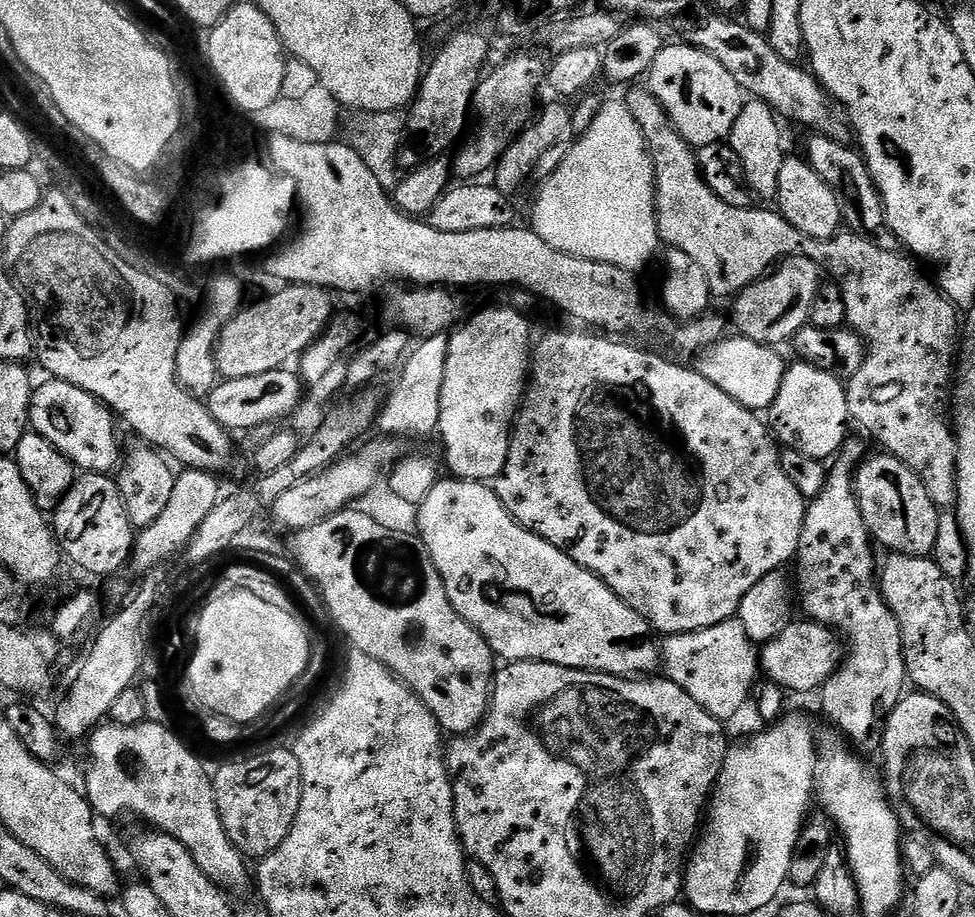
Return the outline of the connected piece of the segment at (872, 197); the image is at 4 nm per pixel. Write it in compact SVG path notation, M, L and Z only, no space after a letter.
M812 134L809 137L806 153L808 165L818 174L818 178L822 178L822 182L826 182L826 186L830 186L830 190L834 190L838 198L841 221L855 235L864 236L870 242L882 246L882 250L900 252L902 245L884 220L884 203L863 155L855 147L852 149L839 144L841 142L839 139L819 134Z

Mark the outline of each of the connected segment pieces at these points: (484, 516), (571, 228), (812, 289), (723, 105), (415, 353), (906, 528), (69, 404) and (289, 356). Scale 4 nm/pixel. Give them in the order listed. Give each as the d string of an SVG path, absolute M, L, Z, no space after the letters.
M437 479L430 494L426 494L426 498L418 505L418 535L425 543L426 550L429 551L430 558L433 559L434 566L446 586L446 598L450 598L450 606L454 606L454 610L458 610L460 617L466 622L470 622L470 626L474 626L474 630L478 630L482 634L484 641L492 647L493 653L499 659L501 656L501 661L539 660L541 664L557 664L563 668L581 668L585 672L605 672L611 676L629 678L655 673L652 671L655 668L657 671L661 667L662 648L657 641L656 644L652 641L652 636L654 637L652 625L646 622L646 618L642 618L642 614L638 614L630 606L626 606L626 602L622 602L622 598L618 598L618 594L614 594L614 590L610 590L610 586L606 586L606 582L602 582L590 570L578 566L578 562L574 562L574 558L570 558L560 548L556 548L550 542L538 538L533 532L523 528L508 513L506 506L502 506L495 487L479 480L447 479Z
M605 102L598 114L598 118L594 118L594 126L590 126L590 130L586 130L584 135L573 143L568 156L561 162L561 165L554 170L551 177L539 185L540 197L536 200L536 213L533 214L532 221L530 221L531 227L542 239L550 242L550 246L554 246L566 254L581 256L587 260L597 260L603 264L613 264L633 274L639 273L639 268L644 268L651 262L652 255L656 252L656 247L661 247L662 244L660 231L656 225L655 182L656 175L652 169L652 159L648 153L648 144L642 138L642 130L638 126L638 122L634 122L634 114L630 114L627 103L612 104L612 102Z
M790 256L781 260L761 280L736 293L731 301L735 331L769 346L780 346L783 340L791 341L798 329L809 323L810 306L821 283L822 269L810 258Z
M687 42L679 43L669 43L656 55L652 69L646 74L647 87L656 95L672 125L680 131L682 138L686 138L689 144L693 146L719 144L725 138L731 137L734 122L738 114L742 114L746 93L743 86L734 78L734 74L730 74L730 70L726 70L726 66L722 66L722 62L718 62L718 58L714 58L712 53L704 52L701 48L693 48Z
M441 334L430 336L419 341L420 345L413 347L407 353L402 367L399 369L400 377L396 385L384 396L382 407L379 409L378 428L381 428L383 435L388 438L405 438L404 436L428 436L437 431L440 427L440 403L442 394L440 387L444 381L444 360L448 356L448 336Z
M879 454L869 455L860 461L855 473L854 483L856 485L856 497L858 506L862 510L862 518L868 527L868 534L877 545L880 544L889 553L898 556L932 556L934 542L938 539L938 518L941 509L926 494L926 486L922 486L922 477L914 474L910 466L906 466L897 456Z
M48 378L45 381L45 384L37 383L32 393L32 405L28 411L31 431L42 434L46 442L53 444L62 454L66 454L81 473L115 473L122 463L122 448L120 452L120 436L116 433L118 420L112 409L102 404L97 396L92 396L70 382L55 378Z
M289 284L277 288L280 289L273 296L268 296L257 304L249 303L241 307L236 317L220 332L220 339L216 341L216 370L224 380L250 378L254 374L266 374L285 367L289 363L287 360L295 361L332 323L334 296L329 289L309 284Z

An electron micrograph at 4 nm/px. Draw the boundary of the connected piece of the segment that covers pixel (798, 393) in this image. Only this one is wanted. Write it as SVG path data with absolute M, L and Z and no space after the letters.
M807 362L795 363L789 363L785 367L784 377L778 386L778 394L774 398L771 408L767 409L766 420L770 425L773 437L784 448L798 450L798 454L806 454L806 458L827 461L843 449L845 440L849 439L850 436L846 384L836 372L827 372Z

